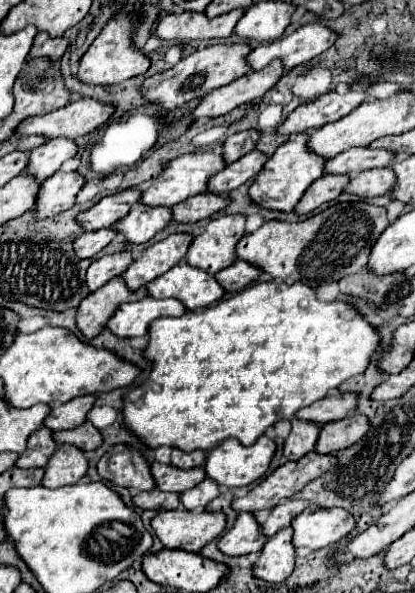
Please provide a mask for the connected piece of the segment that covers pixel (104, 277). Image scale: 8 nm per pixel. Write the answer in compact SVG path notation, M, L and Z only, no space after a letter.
M120 251L120 253L112 253L112 255L104 255L100 259L94 259L92 265L88 267L88 275L86 275L86 283L88 283L90 291L100 289L116 275L122 275L132 261L134 259L132 259L130 251Z

